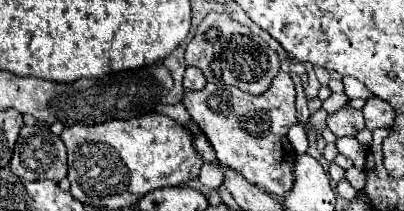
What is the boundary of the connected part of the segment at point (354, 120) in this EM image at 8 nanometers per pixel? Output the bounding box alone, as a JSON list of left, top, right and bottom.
[326,105,364,137]

